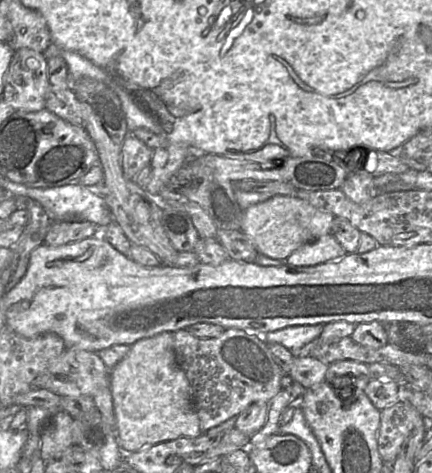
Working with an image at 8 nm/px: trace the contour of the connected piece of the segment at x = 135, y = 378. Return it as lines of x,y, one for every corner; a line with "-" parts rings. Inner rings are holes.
165,331
136,341
110,373
116,435
125,453
202,434
190,383
176,360
173,333

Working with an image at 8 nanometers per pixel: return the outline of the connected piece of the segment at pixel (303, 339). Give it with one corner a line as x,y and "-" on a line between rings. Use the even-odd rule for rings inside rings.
321,324
289,326
267,333
263,338
268,344
281,344
290,350
293,356
301,355
306,346
320,336
323,327

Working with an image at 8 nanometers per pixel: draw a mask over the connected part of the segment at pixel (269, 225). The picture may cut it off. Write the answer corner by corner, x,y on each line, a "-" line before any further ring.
276,195
247,208
241,231
250,239
259,254
272,259
286,260
295,250
321,236
332,233
335,216
290,195

